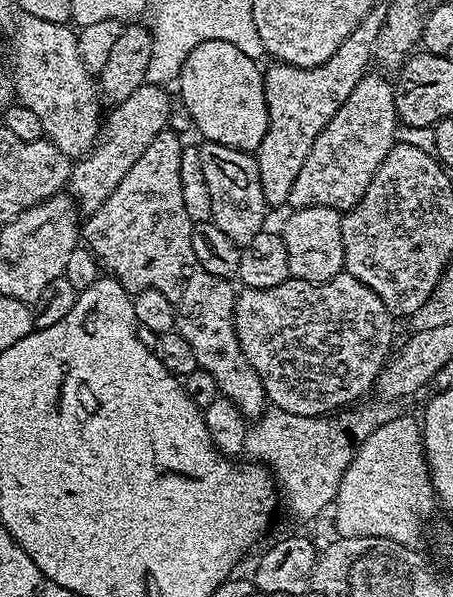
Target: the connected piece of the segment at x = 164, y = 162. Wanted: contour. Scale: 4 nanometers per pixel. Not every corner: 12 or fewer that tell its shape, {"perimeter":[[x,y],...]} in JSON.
{"perimeter":[[160,132],[81,224],[131,297],[156,289],[199,368],[245,420],[266,390],[234,324],[235,284],[200,265]]}

